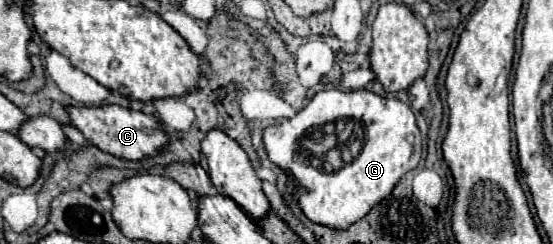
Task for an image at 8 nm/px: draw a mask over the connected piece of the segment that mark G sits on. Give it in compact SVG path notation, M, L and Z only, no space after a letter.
M323 90L297 112L297 116L269 126L263 132L269 160L285 170L301 186L299 206L311 222L329 228L347 228L361 220L375 204L391 194L399 178L417 168L421 158L421 134L411 108L397 98L383 98L369 90Z

